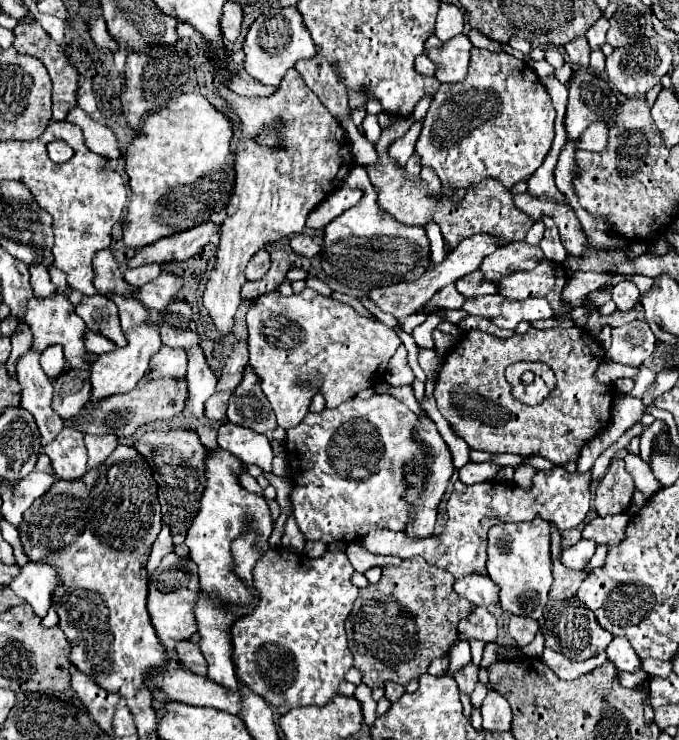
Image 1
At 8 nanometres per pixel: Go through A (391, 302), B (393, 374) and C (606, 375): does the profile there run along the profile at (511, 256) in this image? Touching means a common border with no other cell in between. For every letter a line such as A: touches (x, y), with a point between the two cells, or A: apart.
A: touches (486, 256)
B: apart
C: apart

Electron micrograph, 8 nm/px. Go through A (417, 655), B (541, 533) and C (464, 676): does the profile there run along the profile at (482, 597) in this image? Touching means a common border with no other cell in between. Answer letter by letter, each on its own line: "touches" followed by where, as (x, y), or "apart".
A: touches (459, 595)
B: touches (495, 584)
C: apart

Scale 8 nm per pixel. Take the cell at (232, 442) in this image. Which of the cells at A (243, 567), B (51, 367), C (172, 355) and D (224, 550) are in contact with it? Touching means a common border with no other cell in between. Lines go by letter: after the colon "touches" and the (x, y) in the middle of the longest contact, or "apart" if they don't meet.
A: apart
B: apart
C: apart
D: touches (233, 454)

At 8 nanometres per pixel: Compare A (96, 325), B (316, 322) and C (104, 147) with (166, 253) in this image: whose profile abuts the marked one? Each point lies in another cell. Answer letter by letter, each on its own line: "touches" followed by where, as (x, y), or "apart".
A: apart
B: apart
C: apart

